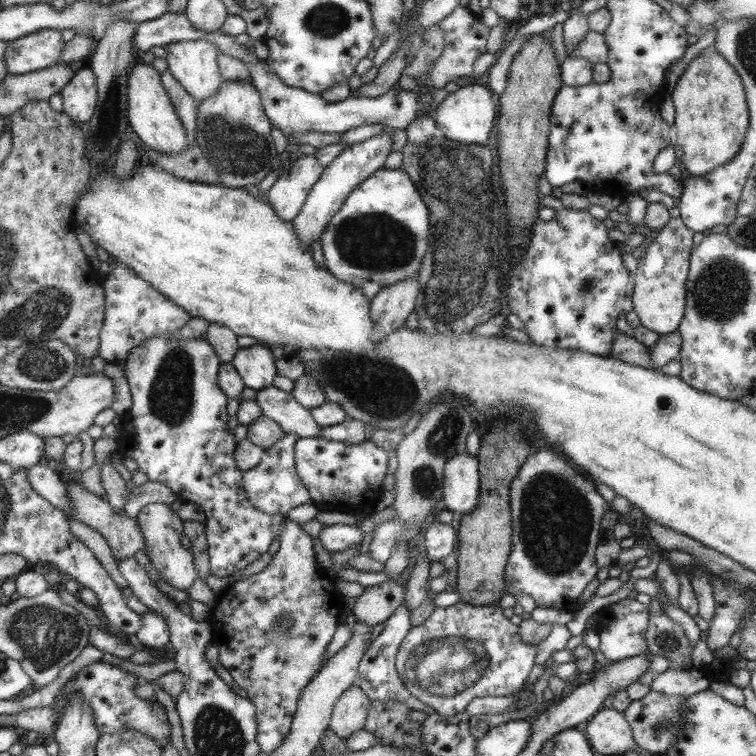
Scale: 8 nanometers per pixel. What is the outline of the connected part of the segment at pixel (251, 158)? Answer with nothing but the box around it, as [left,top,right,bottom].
[195,80,278,189]

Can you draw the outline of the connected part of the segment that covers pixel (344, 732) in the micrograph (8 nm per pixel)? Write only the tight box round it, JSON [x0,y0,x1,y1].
[327,683,370,742]

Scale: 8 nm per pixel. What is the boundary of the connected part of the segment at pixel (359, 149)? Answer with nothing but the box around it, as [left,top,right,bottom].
[291,132,392,251]

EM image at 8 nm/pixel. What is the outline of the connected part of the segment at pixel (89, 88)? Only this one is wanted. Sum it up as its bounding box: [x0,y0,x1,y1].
[59,67,97,126]

